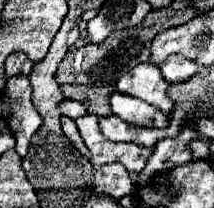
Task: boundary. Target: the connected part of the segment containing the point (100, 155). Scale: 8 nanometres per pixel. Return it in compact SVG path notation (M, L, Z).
M83 115L77 119L79 133L85 141L85 145L91 151L91 165L99 169L105 163L123 163L131 173L139 173L153 149L135 145L135 143L115 143L109 141L101 129L99 119L95 115Z

